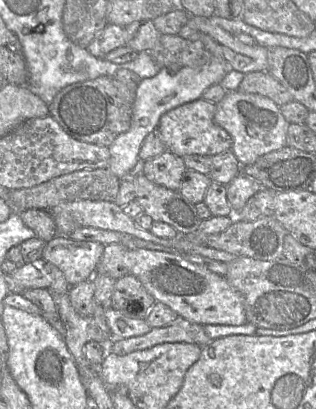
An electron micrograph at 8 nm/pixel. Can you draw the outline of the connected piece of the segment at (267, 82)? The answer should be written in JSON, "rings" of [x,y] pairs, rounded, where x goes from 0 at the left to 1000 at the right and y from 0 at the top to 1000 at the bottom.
{"rings":[[[848,174],[778,178],[750,222],[823,230],[854,240],[880,259],[930,244],[915,222]]]}

